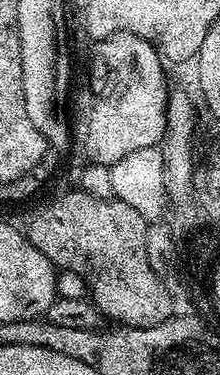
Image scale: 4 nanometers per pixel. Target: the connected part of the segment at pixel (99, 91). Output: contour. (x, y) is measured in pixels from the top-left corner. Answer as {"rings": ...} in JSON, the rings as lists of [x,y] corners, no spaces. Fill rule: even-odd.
{"rings":[[[114,33],[111,37],[101,38],[90,53],[90,114],[84,121],[90,129],[90,138],[84,148],[91,162],[96,165],[112,166],[124,155],[140,151],[140,147],[152,147],[161,142],[166,134],[166,100],[170,89],[166,85],[166,73],[162,70],[164,58],[152,43],[140,39],[134,33]]]}

